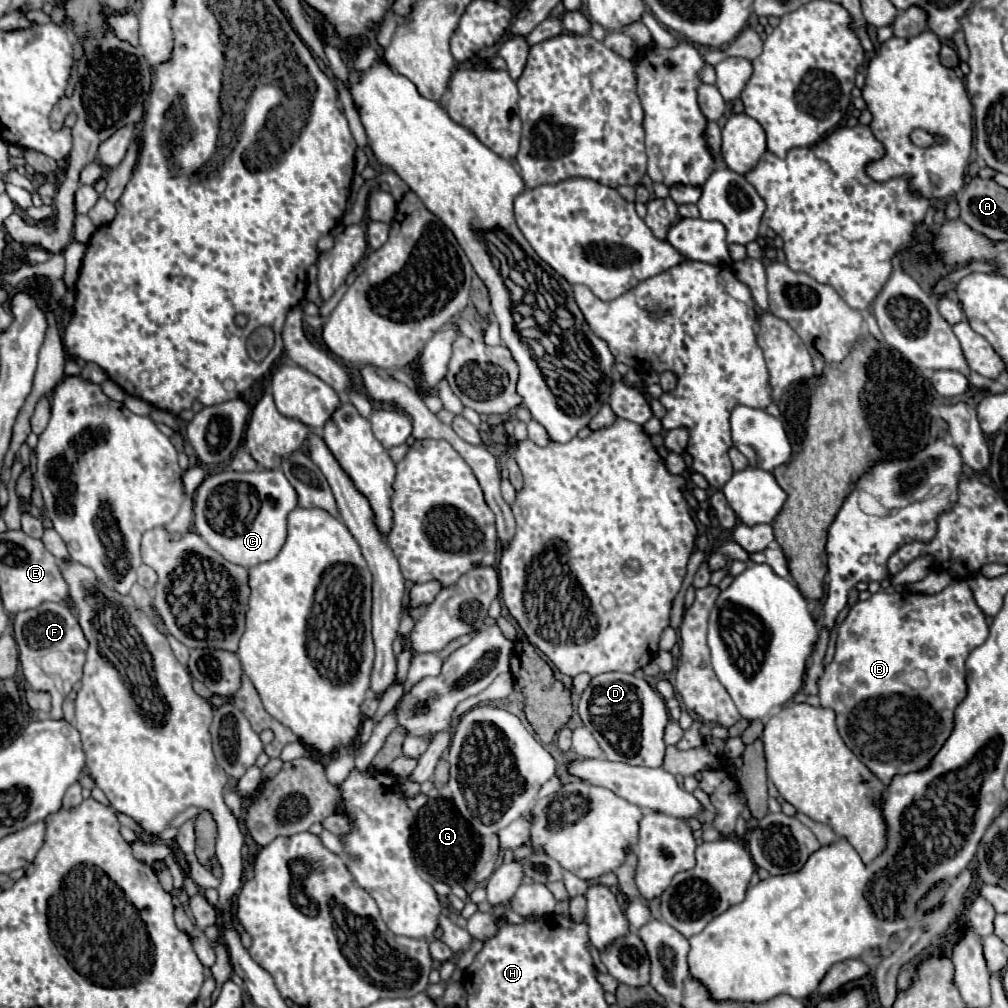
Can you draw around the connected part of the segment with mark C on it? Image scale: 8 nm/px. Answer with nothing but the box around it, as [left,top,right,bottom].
[194,469,298,567]

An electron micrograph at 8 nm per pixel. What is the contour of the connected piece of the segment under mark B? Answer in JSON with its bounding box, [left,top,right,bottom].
[818,579,988,785]

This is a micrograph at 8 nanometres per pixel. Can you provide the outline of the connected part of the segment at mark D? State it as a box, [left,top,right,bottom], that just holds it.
[578,673,668,767]

